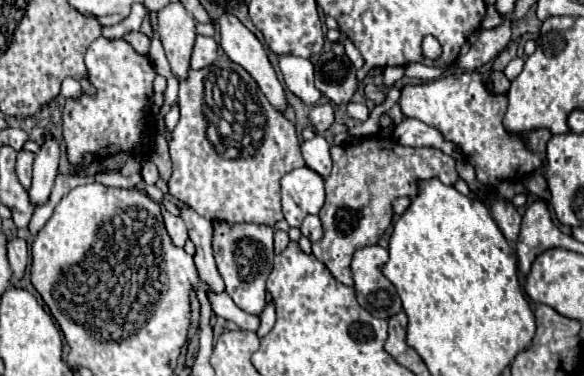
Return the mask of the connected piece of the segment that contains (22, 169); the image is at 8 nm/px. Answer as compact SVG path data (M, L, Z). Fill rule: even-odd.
M20 151L18 153L16 175L18 175L24 189L28 189L30 183L32 183L32 163L34 163L34 153L30 153L30 151Z

